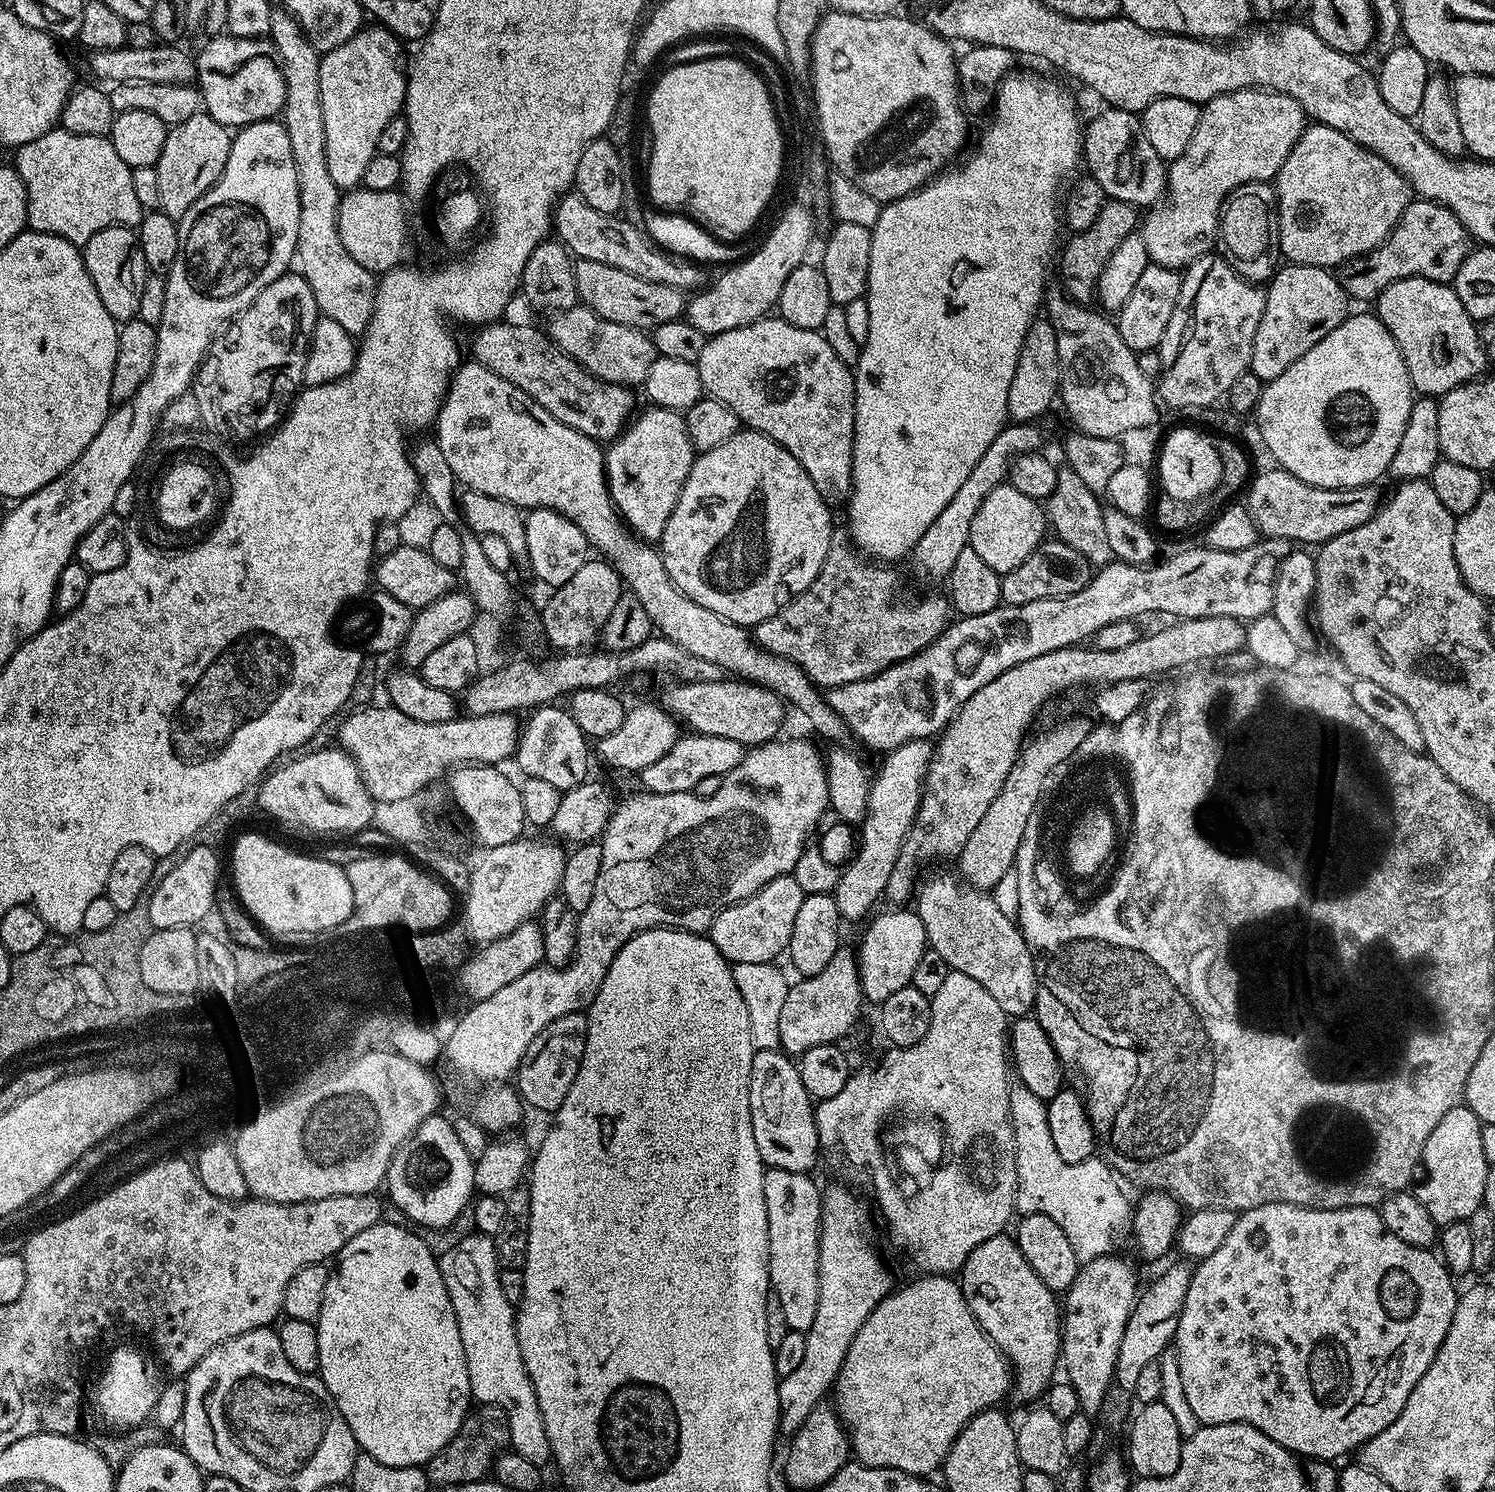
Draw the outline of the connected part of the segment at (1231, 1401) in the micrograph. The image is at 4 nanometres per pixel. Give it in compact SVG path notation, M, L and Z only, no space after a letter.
M1282 1202L1254 1206L1239 1213L1234 1226L1230 1226L1230 1234L1226 1234L1226 1242L1222 1242L1210 1258L1199 1261L1192 1268L1190 1290L1186 1290L1186 1302L1180 1311L1174 1341L1174 1355L1178 1374L1182 1374L1186 1399L1194 1414L1198 1414L1201 1425L1249 1424L1254 1430L1262 1430L1266 1438L1274 1438L1278 1446L1295 1452L1297 1457L1339 1461L1339 1456L1355 1453L1367 1440L1382 1434L1382 1430L1402 1414L1410 1390L1414 1390L1422 1374L1430 1370L1434 1354L1438 1354L1454 1318L1458 1288L1452 1283L1452 1273L1435 1251L1410 1246L1402 1242L1402 1238L1394 1238L1394 1234L1386 1230L1376 1208L1307 1208Z

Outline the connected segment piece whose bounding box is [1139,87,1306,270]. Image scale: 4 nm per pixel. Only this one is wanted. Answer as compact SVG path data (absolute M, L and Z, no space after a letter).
M1243 88L1237 92L1224 92L1203 105L1198 130L1194 130L1190 146L1186 146L1179 158L1167 165L1166 202L1153 207L1145 215L1149 215L1145 220L1143 217L1139 234L1146 242L1149 261L1167 268L1184 270L1198 258L1209 255L1218 240L1224 201L1243 184L1275 181L1276 175L1282 170L1282 162L1286 162L1290 150L1294 150L1305 127L1306 117L1302 106L1284 92Z

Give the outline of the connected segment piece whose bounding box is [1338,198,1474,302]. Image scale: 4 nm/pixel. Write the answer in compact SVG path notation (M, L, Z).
M1416 198L1406 206L1402 218L1380 246L1365 256L1349 260L1339 269L1338 279L1353 301L1372 302L1382 294L1382 290L1386 290L1386 286L1402 278L1421 276L1439 284L1455 281L1458 266L1462 266L1473 247L1474 241L1468 235L1466 226L1462 226L1446 205Z

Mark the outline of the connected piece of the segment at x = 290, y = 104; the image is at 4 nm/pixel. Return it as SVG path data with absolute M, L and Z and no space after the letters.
M273 7L270 14L270 30L268 31L273 46L276 48L276 59L286 82L286 98L282 123L290 138L290 148L294 150L294 166L298 170L298 242L295 259L300 260L298 271L310 282L310 290L314 290L314 302L318 306L320 316L334 318L348 333L359 337L368 328L368 319L374 314L376 301L377 277L366 266L354 262L350 258L346 246L342 246L342 234L338 232L338 206L342 190L334 186L334 178L330 178L330 170L326 167L326 126L322 122L322 90L320 89L320 57L315 46L306 38L306 34L298 26L298 22L289 16L285 9Z

